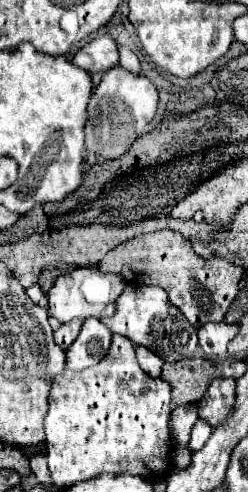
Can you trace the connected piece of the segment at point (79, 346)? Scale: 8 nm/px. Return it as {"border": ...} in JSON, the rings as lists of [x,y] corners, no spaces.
{"border":[[[86,318],[76,342],[66,350],[66,366],[70,370],[84,370],[98,364],[110,348],[112,332],[98,322],[98,318]]]}

